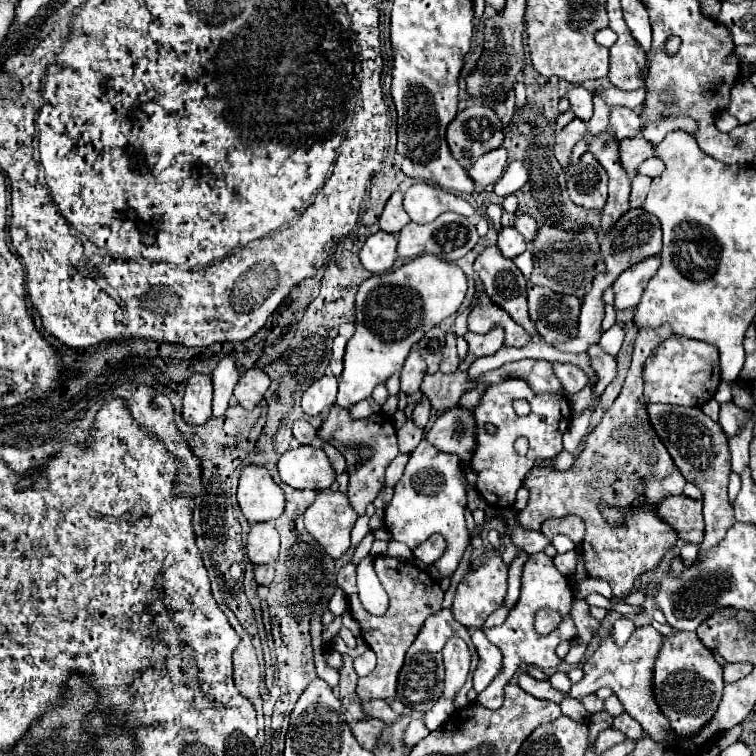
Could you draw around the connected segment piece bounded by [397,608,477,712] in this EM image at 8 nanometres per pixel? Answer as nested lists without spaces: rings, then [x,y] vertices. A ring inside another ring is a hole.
[[[443,608],[435,614],[431,614],[421,632],[417,634],[415,642],[411,644],[411,648],[407,650],[407,656],[405,656],[405,664],[399,672],[399,682],[397,682],[397,698],[411,710],[429,710],[437,698],[443,694],[443,680],[445,680],[445,668],[443,668],[443,658],[441,658],[441,650],[445,646],[445,642],[451,638],[451,636],[461,636],[467,644],[469,644],[469,650],[471,650],[471,656],[473,656],[473,662],[471,662],[471,670],[475,670],[477,666],[477,650],[471,642],[471,636],[467,632],[467,628],[463,624],[459,624],[455,618],[453,618],[453,612],[451,608]]]

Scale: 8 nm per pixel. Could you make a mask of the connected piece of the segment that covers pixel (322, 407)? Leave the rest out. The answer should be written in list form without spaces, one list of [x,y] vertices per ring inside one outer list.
[[[325,374],[317,382],[313,382],[305,392],[303,392],[303,410],[309,416],[323,414],[327,408],[333,406],[337,394],[337,378],[333,374]]]

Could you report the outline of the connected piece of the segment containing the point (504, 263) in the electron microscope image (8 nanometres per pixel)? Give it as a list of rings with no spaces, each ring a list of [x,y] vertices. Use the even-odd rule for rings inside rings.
[[[487,246],[473,264],[475,274],[483,280],[485,292],[505,308],[517,324],[521,324],[529,334],[537,334],[537,328],[527,312],[525,296],[525,276],[505,258],[497,246]]]

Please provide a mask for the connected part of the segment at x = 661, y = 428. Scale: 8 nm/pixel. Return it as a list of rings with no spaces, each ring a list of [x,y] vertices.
[[[645,404],[649,420],[671,458],[675,460],[681,474],[697,484],[703,492],[703,516],[705,516],[705,536],[699,544],[699,552],[705,554],[719,546],[725,532],[733,526],[733,508],[727,502],[727,484],[731,474],[731,456],[727,446],[727,436],[719,424],[709,420],[701,408],[669,406],[669,404]]]

